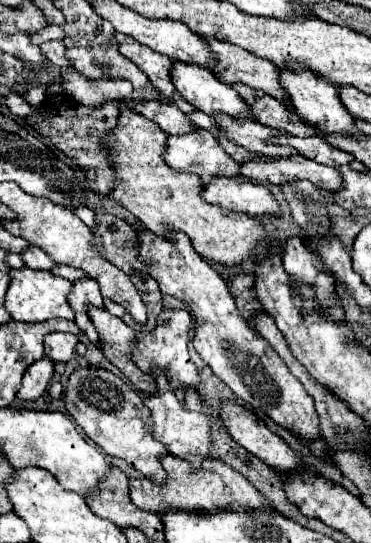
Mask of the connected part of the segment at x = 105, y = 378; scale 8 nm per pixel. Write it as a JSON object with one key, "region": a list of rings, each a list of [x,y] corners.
{"region":[[[76,368],[70,374],[64,404],[70,416],[82,426],[86,436],[94,440],[108,456],[118,456],[142,472],[148,480],[156,484],[166,482],[166,470],[160,466],[160,456],[168,454],[164,444],[156,442],[150,434],[150,410],[144,406],[144,400],[116,374],[102,368]]]}

